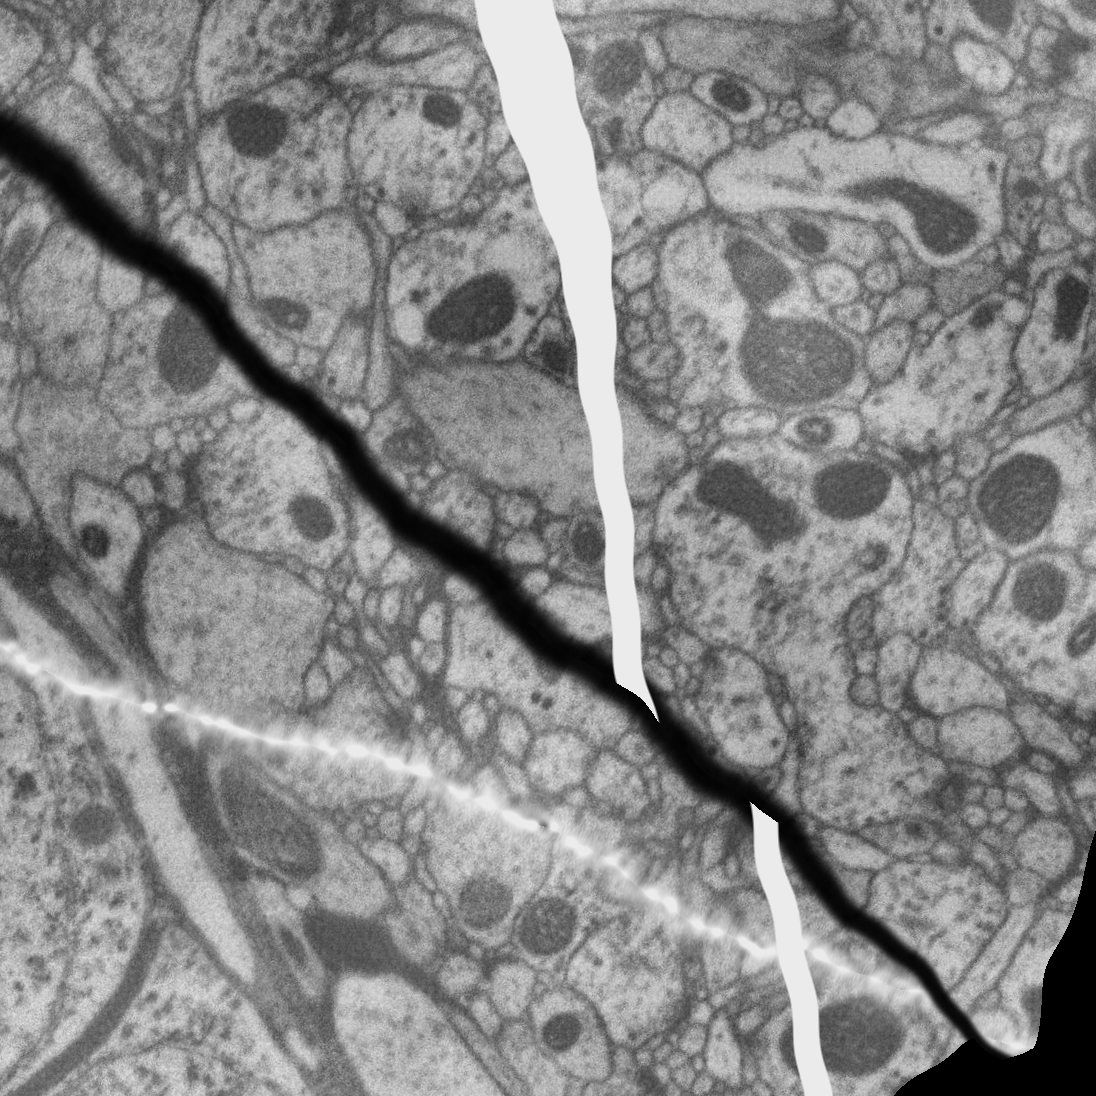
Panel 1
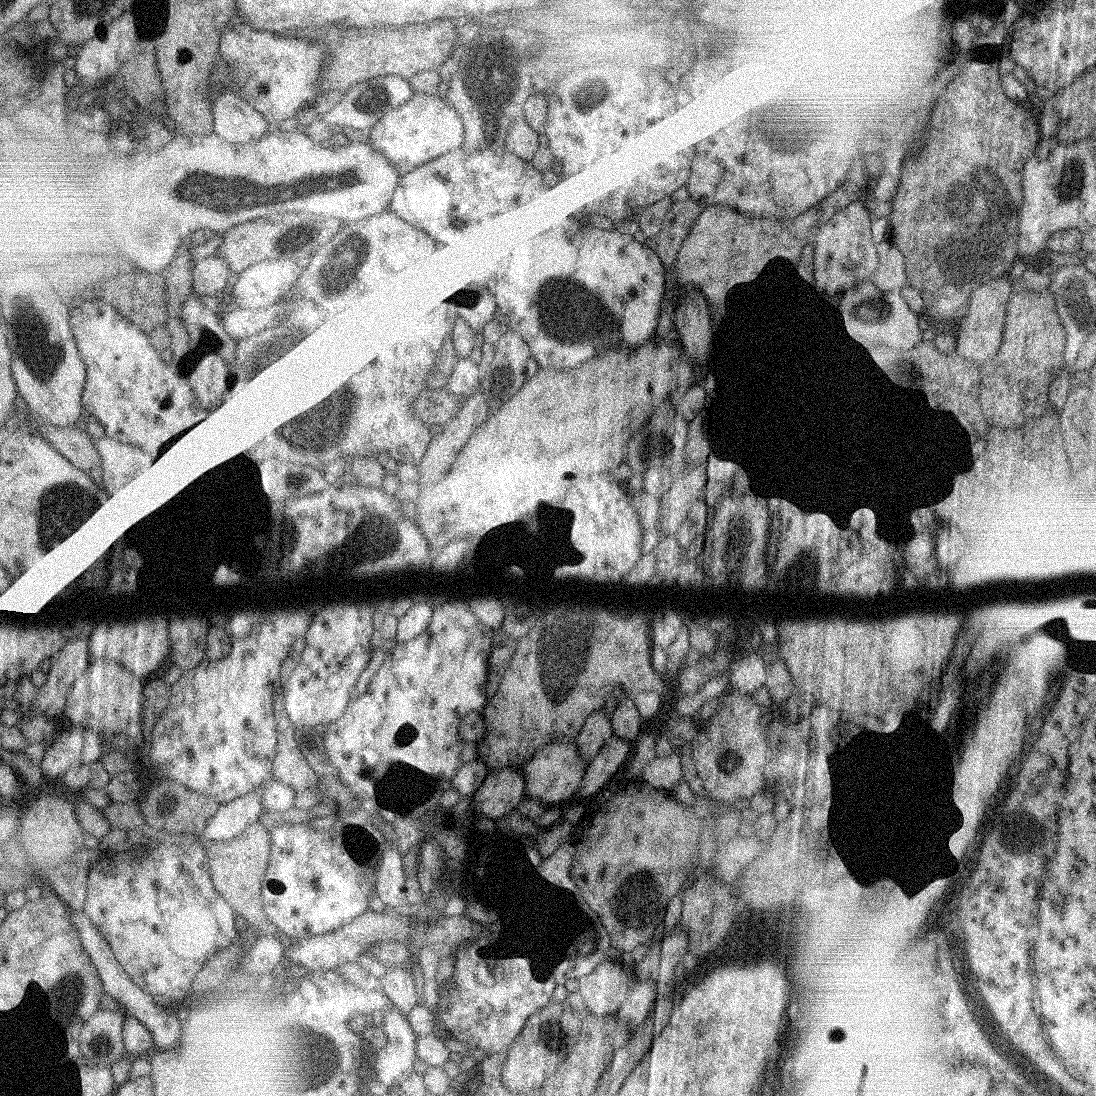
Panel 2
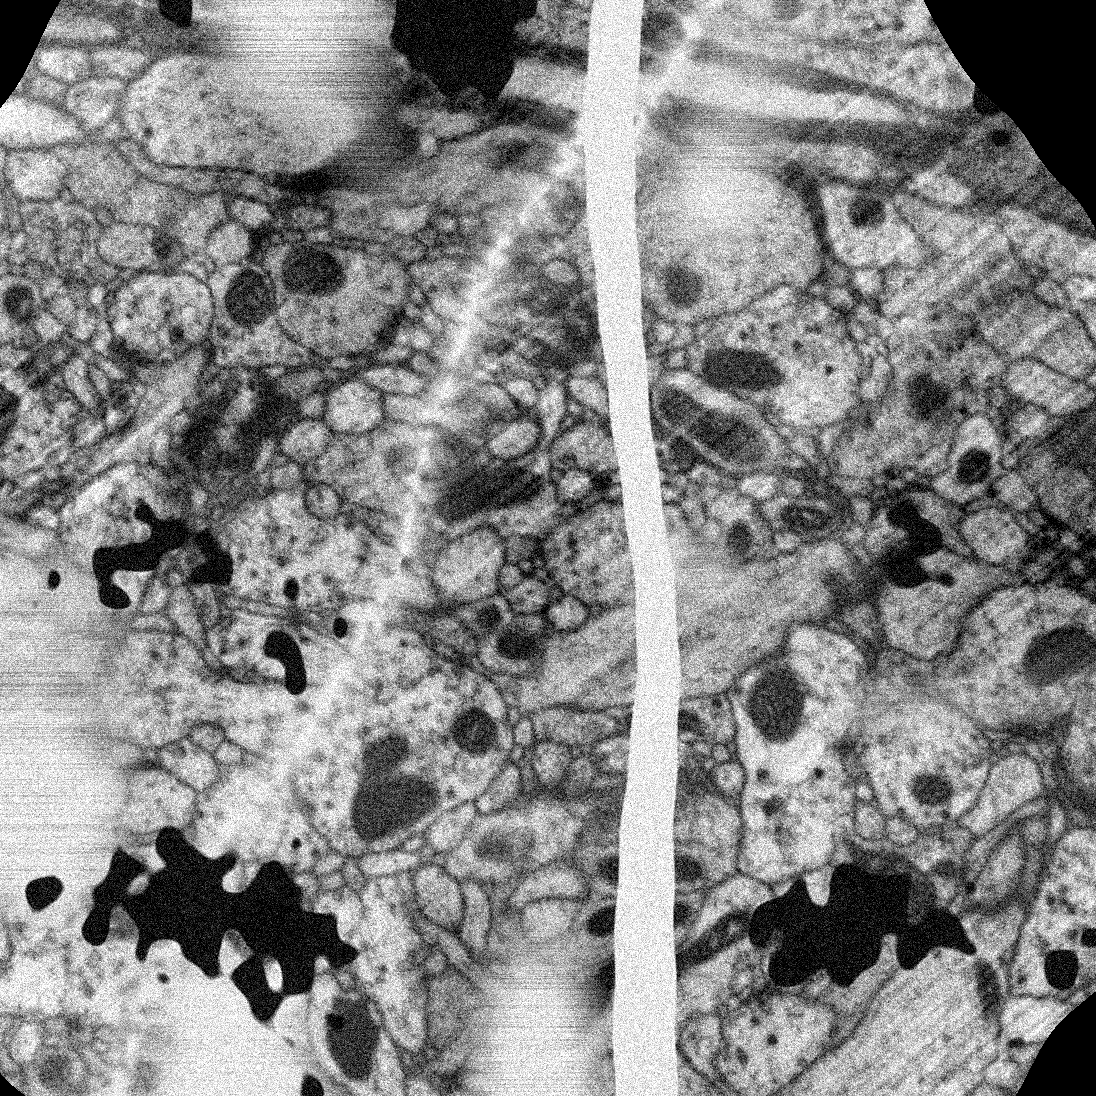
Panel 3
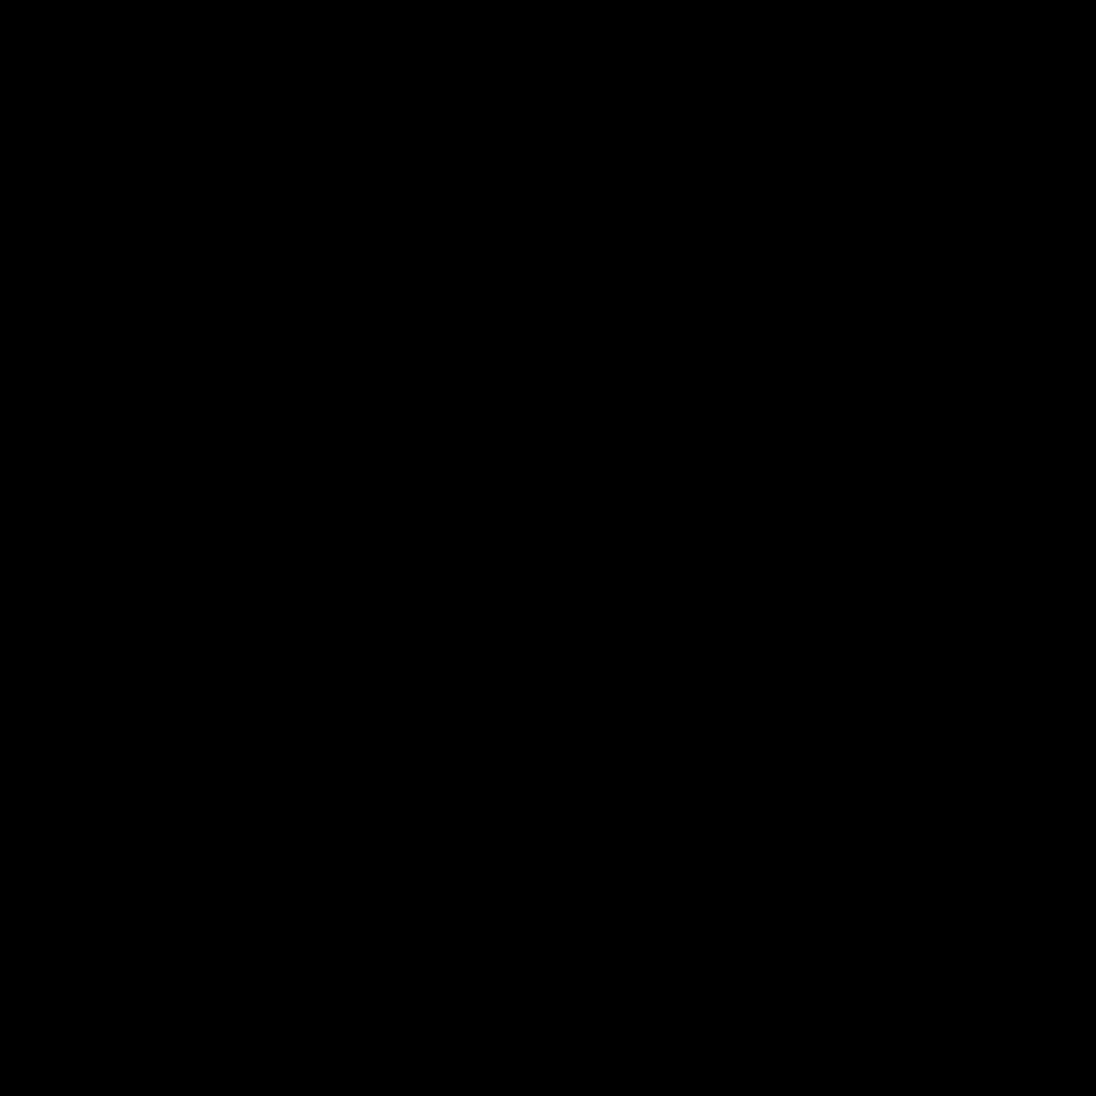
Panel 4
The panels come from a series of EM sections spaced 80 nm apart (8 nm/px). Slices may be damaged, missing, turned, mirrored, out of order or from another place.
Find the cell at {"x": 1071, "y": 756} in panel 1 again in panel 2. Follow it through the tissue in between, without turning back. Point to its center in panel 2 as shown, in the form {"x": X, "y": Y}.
{"x": 50, "y": 700}

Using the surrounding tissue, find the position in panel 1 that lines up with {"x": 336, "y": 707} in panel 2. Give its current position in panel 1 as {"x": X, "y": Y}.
{"x": 734, "y": 748}

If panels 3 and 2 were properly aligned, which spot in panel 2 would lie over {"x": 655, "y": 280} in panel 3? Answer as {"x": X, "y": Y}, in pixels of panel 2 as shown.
{"x": 806, "y": 632}

